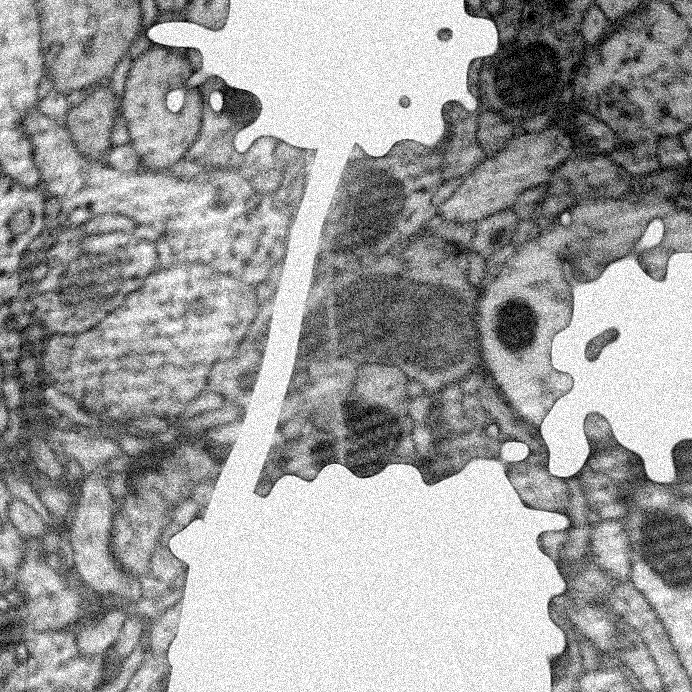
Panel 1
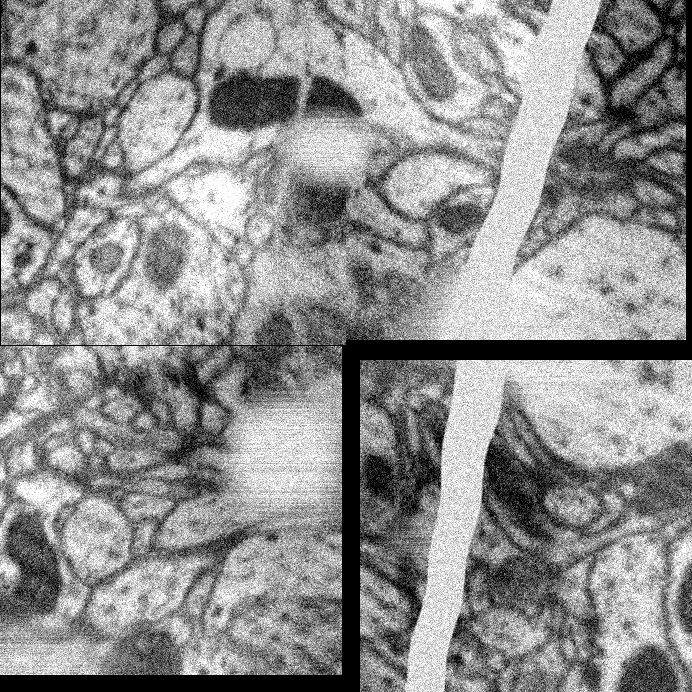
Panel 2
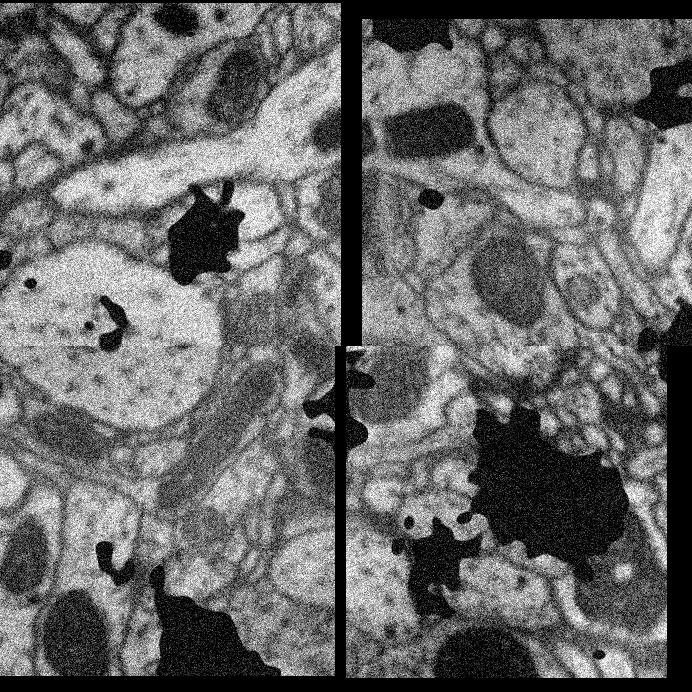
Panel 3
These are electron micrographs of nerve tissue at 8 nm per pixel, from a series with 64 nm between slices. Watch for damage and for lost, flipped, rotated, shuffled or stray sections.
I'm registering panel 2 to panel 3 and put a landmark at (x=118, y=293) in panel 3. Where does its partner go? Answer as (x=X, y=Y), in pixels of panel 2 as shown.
(x=577, y=271)

